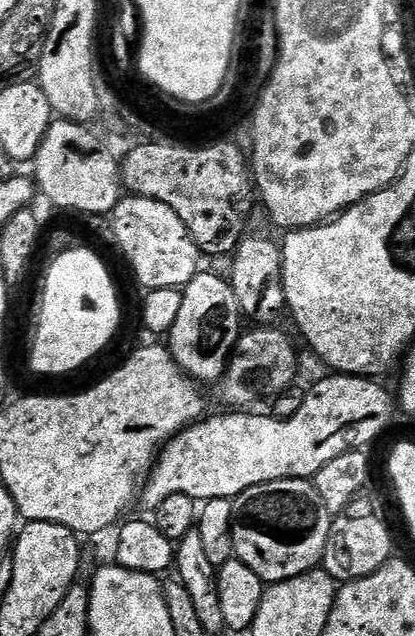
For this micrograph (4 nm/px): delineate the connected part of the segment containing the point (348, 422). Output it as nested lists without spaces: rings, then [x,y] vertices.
[[[329,375],[312,390],[306,392],[303,407],[295,411],[295,415],[286,421],[278,421],[272,415],[260,417],[257,411],[225,411],[222,417],[206,416],[200,421],[188,425],[182,433],[169,440],[164,449],[157,454],[148,477],[143,482],[139,493],[139,501],[149,511],[159,507],[167,495],[187,495],[198,503],[211,499],[238,497],[251,487],[259,487],[259,483],[271,483],[279,479],[295,479],[304,477],[312,479],[331,459],[339,459],[349,449],[365,449],[393,421],[395,413],[395,397],[384,389],[384,384],[367,377],[352,375]]]

